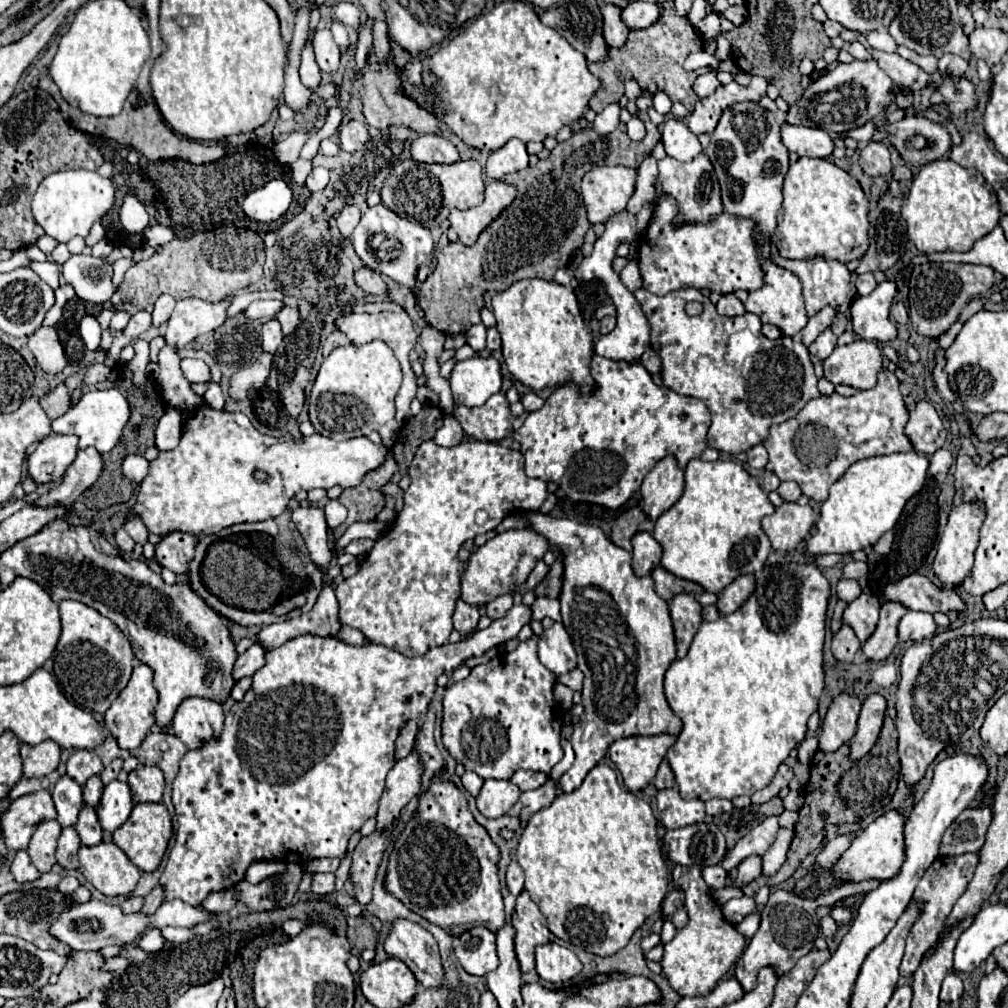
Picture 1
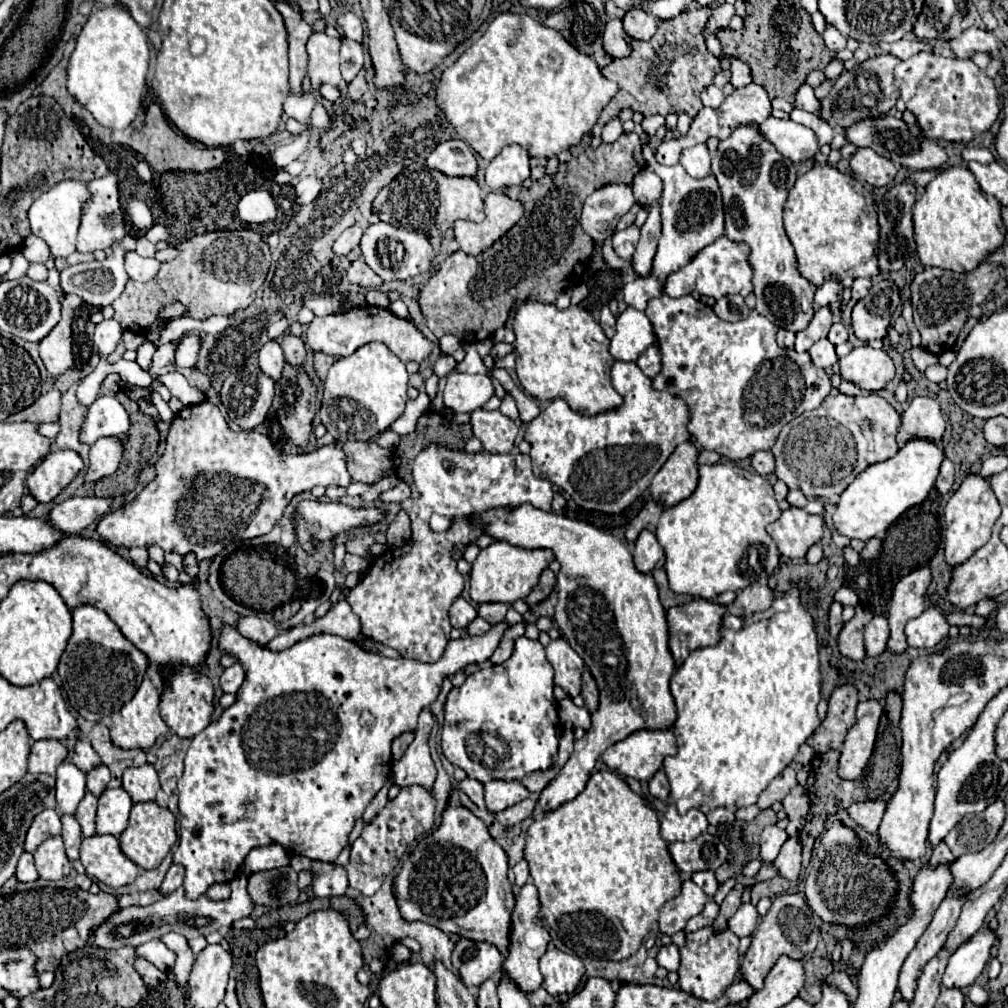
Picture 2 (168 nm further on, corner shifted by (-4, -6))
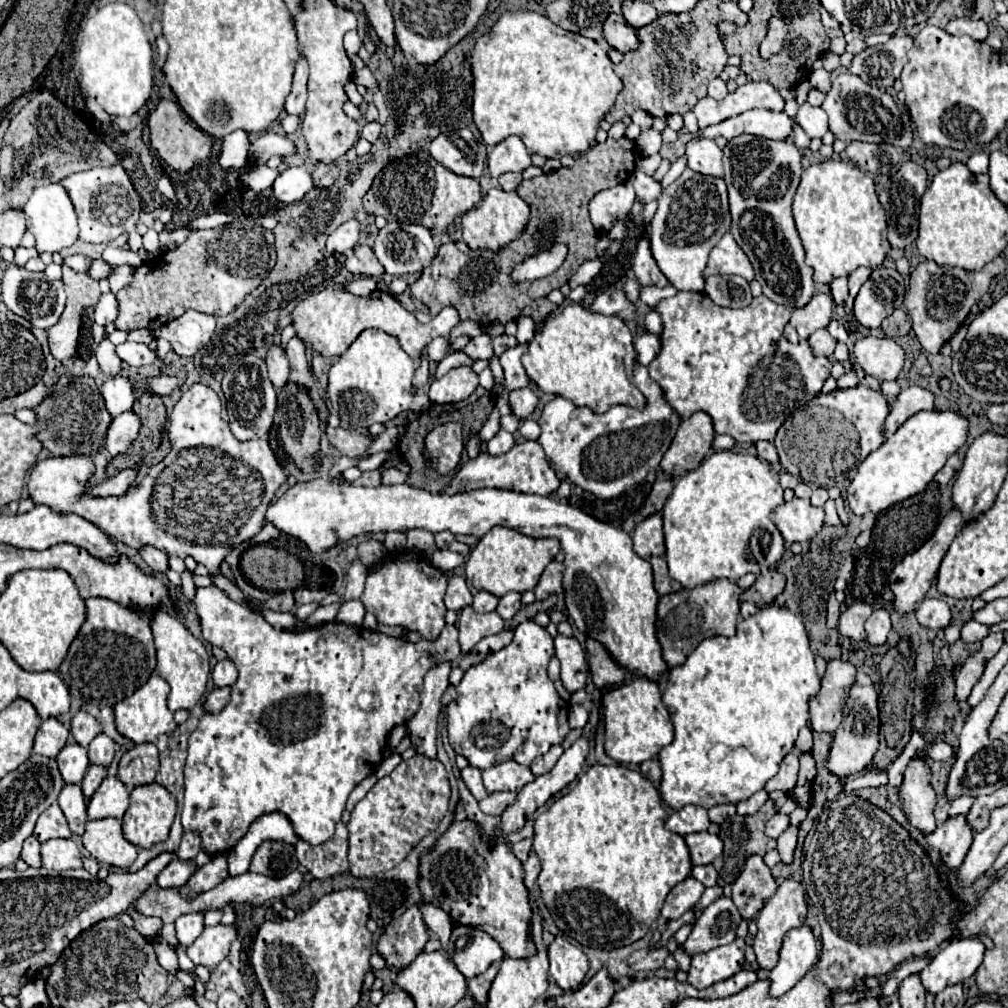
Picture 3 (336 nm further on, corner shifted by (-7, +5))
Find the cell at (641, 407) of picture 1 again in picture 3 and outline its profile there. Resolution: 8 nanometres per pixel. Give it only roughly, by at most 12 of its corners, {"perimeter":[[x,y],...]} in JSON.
{"perimeter":[[644,365],[644,409],[556,397],[550,467],[600,499],[658,469],[680,425]]}

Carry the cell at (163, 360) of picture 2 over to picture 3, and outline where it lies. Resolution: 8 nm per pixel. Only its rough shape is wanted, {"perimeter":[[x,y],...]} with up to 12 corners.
{"perimeter":[[144,343],[116,345],[130,367],[150,365],[156,353]]}

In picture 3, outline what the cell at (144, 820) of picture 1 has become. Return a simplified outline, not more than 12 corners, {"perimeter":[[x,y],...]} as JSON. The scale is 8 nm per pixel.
{"perimeter":[[158,783],[134,787],[122,821],[136,847],[170,833],[176,801]]}

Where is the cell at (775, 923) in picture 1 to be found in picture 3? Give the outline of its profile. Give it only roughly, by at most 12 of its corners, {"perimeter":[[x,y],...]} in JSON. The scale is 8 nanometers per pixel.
{"perimeter":[[786,879],[758,915],[754,953],[774,969],[782,937],[804,925],[804,887]]}

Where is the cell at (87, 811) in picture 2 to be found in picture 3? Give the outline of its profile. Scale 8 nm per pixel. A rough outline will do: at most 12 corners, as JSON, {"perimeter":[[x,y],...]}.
{"perimeter":[[90,763],[82,791],[86,799],[106,777],[106,767]]}

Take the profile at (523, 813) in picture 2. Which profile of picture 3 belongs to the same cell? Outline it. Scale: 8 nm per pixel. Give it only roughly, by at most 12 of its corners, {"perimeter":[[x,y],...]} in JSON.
{"perimeter":[[490,793],[480,801],[486,815],[500,815],[516,793]]}

